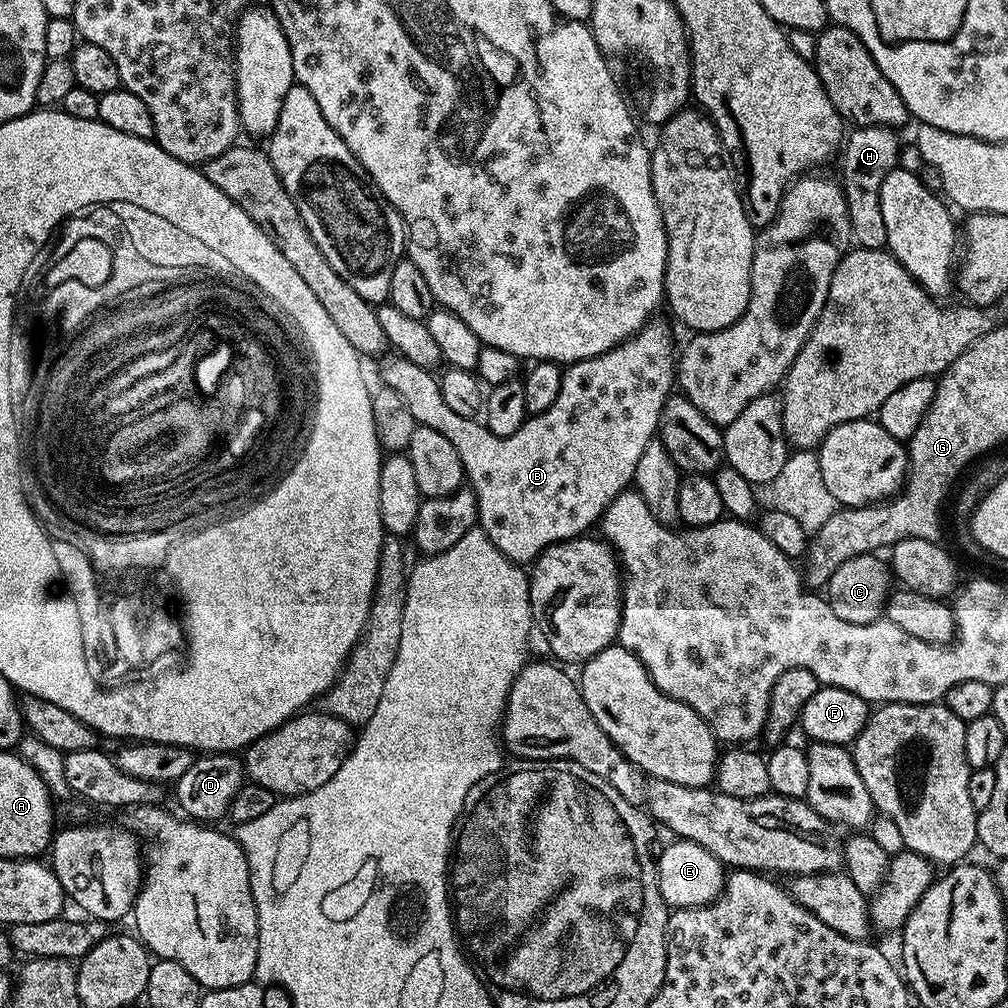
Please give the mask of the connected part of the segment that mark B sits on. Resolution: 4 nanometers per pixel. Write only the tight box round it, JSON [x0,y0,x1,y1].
[378,318,678,566]

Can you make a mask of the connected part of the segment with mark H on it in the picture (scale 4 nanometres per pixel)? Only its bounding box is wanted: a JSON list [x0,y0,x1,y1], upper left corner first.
[839,126,902,249]

